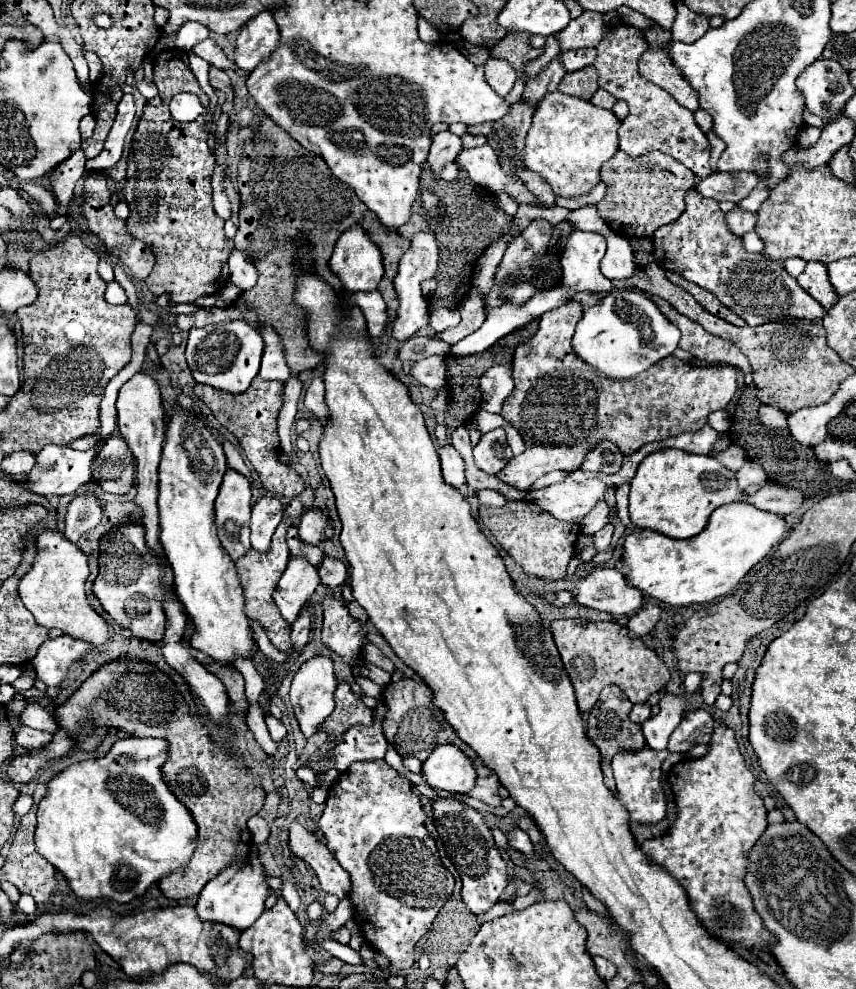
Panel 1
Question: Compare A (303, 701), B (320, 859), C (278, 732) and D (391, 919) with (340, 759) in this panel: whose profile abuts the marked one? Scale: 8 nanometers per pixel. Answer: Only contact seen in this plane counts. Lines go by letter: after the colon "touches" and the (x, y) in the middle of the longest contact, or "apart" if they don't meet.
A: apart
B: apart
C: apart
D: touches (361, 760)

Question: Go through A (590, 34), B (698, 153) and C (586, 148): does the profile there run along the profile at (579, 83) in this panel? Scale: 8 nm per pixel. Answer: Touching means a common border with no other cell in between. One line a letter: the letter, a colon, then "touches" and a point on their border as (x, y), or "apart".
A: apart
B: touches (597, 75)
C: touches (572, 95)

